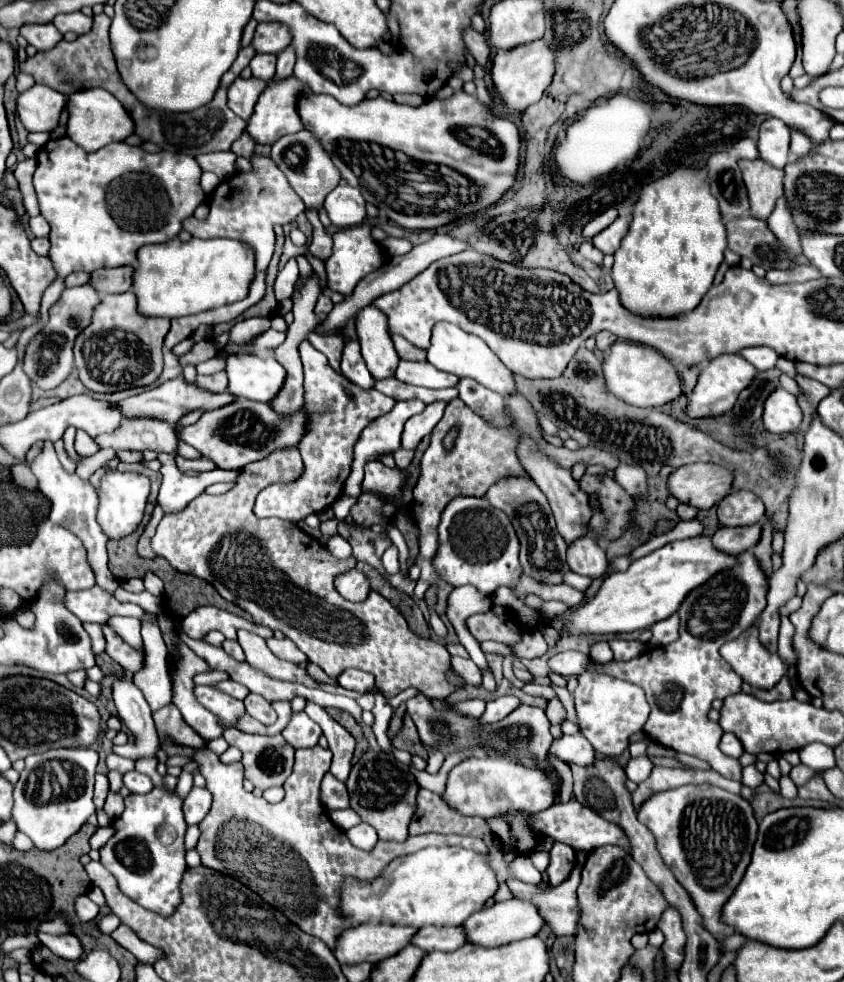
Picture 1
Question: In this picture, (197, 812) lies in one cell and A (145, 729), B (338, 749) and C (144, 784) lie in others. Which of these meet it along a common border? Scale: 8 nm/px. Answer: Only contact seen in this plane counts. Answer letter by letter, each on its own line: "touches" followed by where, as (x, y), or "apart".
A: apart
B: apart
C: apart

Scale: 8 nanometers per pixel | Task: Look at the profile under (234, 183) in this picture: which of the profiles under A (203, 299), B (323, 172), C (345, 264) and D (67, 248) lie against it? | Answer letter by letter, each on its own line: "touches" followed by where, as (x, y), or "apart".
A: touches (237, 240)
B: touches (288, 182)
C: apart
D: touches (184, 220)

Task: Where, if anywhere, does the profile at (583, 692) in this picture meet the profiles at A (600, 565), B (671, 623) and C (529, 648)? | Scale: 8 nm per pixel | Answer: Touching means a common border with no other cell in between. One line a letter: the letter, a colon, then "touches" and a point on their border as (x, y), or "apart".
A: apart
B: apart
C: apart

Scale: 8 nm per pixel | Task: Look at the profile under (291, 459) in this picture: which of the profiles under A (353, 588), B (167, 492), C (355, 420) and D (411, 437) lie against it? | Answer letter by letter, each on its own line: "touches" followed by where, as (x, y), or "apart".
A: touches (344, 596)
B: touches (185, 505)
C: touches (279, 482)
D: apart

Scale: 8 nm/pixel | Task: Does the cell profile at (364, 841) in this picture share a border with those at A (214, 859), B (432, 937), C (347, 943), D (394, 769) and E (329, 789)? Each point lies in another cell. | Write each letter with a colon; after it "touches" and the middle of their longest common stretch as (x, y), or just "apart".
A: touches (359, 847)
B: apart
C: apart
D: touches (373, 828)
E: apart

